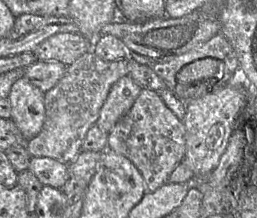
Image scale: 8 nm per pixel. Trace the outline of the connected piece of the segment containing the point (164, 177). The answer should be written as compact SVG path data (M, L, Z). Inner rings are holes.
M142 88L129 112L109 133L107 147L128 158L140 171L146 191L153 192L166 184L171 172L184 161L185 126L155 91Z

